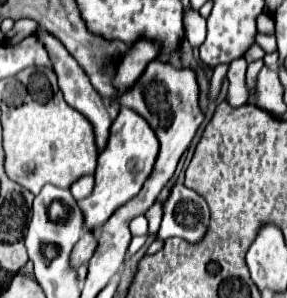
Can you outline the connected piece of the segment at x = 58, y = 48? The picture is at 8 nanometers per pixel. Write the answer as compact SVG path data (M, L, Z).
M37 29L33 35L39 35L39 41L43 43L43 47L47 47L47 53L51 55L51 67L53 67L57 79L59 79L59 89L61 89L61 93L65 95L65 101L67 101L73 109L77 109L79 113L83 113L83 115L93 123L97 147L99 147L99 151L103 151L103 147L105 147L105 143L107 143L107 137L109 137L109 127L111 127L111 121L113 121L113 115L111 115L109 107L105 107L101 95L99 95L99 93L93 89L93 85L89 83L89 79L87 79L83 67L79 67L79 63L75 63L73 55L65 51L65 47L63 47L63 43L59 43L59 39L55 39L51 33L47 33L47 31L43 31L43 29Z

